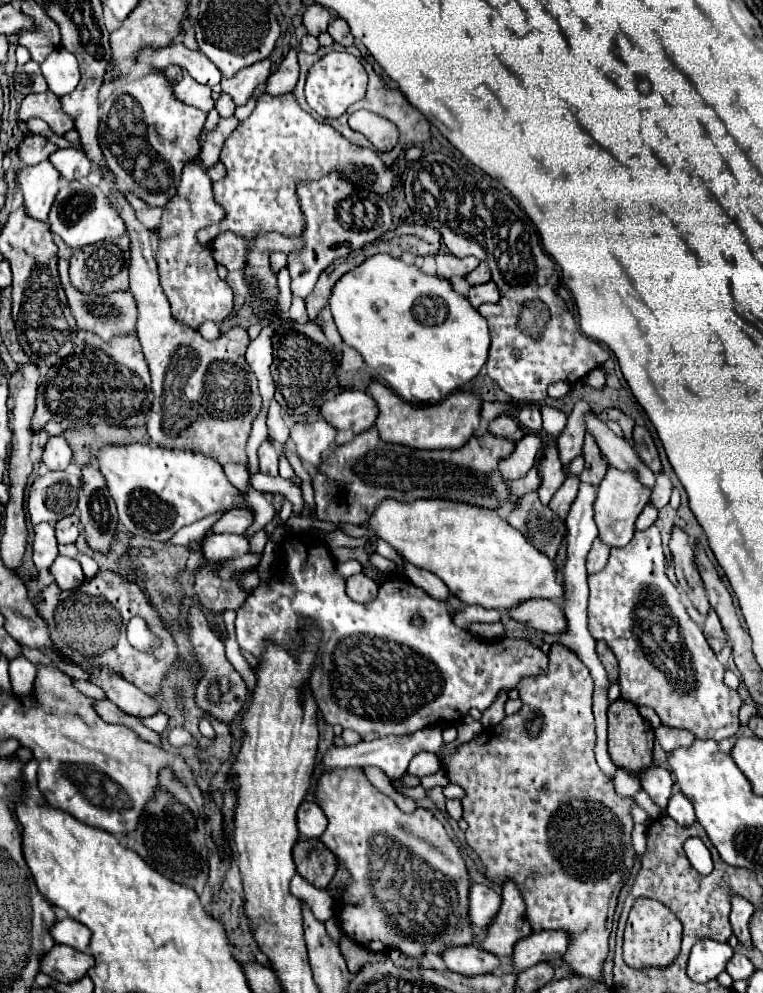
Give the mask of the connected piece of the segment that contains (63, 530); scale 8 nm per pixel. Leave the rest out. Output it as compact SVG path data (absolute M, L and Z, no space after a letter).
M73 514L73 516L59 520L55 532L57 532L59 544L75 544L75 540L79 536L79 518Z

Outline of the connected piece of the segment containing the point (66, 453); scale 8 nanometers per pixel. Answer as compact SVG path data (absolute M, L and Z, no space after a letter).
M61 436L49 438L45 448L43 448L41 462L49 470L65 470L69 466L69 462L71 462L71 448L65 442L65 438L61 438Z

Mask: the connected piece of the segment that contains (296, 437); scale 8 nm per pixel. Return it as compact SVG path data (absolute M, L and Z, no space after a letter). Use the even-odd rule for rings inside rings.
M317 420L313 424L295 424L291 428L291 440L297 446L299 458L313 468L321 466L321 454L335 444L335 436L337 428L325 420Z

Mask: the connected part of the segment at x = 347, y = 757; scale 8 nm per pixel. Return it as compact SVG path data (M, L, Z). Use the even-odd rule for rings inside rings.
M433 726L433 728L423 728L423 730L417 730L415 734L407 734L407 736L383 736L383 738L377 738L377 740L371 740L371 742L359 742L355 746L337 746L337 748L329 748L329 752L325 752L321 764L323 764L323 770L329 772L333 768L347 768L347 766L359 766L359 768L365 768L365 766L379 766L381 770L385 770L387 778L389 780L401 780L407 772L407 766L411 762L411 758L421 752L421 750L427 750L427 752L433 752L437 754L439 748L443 744L443 736L441 736L441 728L439 726Z

